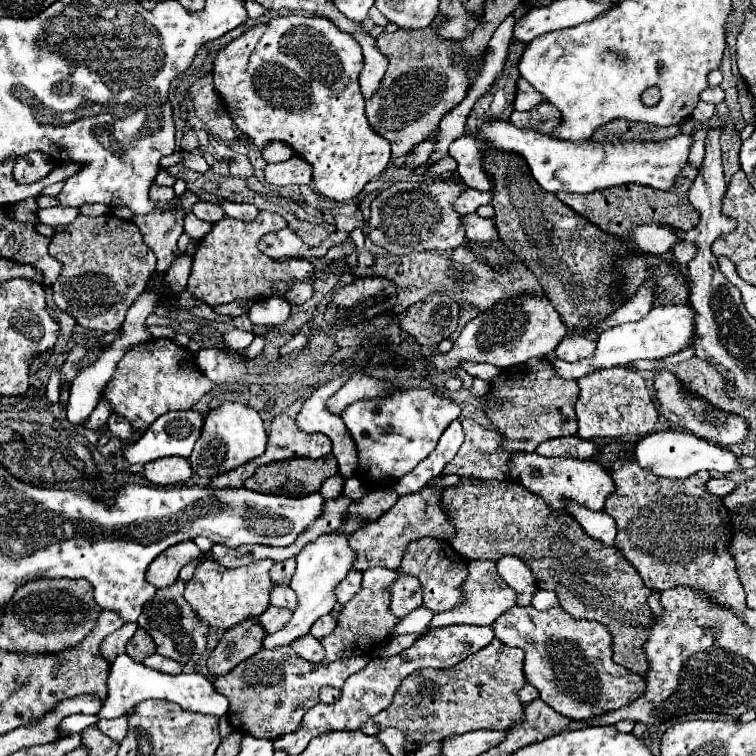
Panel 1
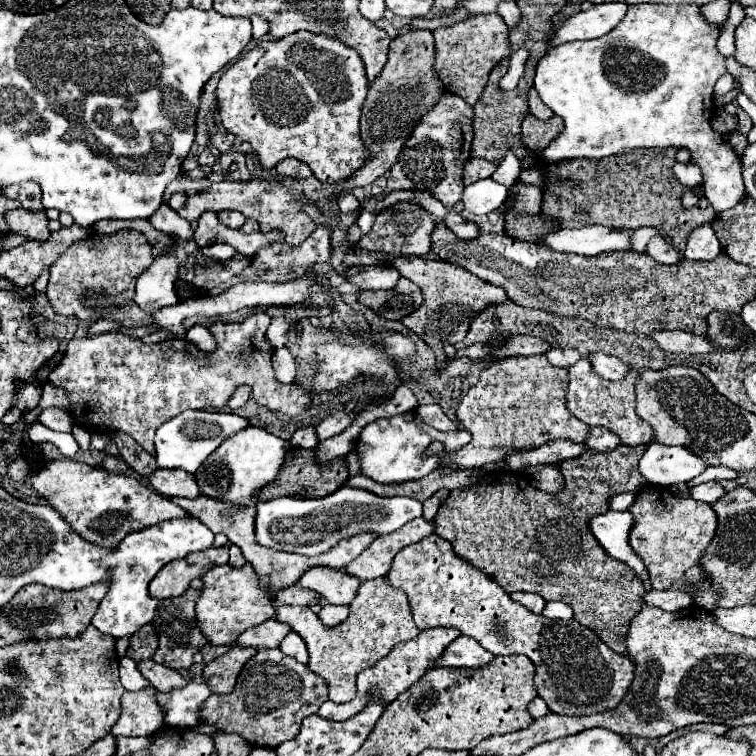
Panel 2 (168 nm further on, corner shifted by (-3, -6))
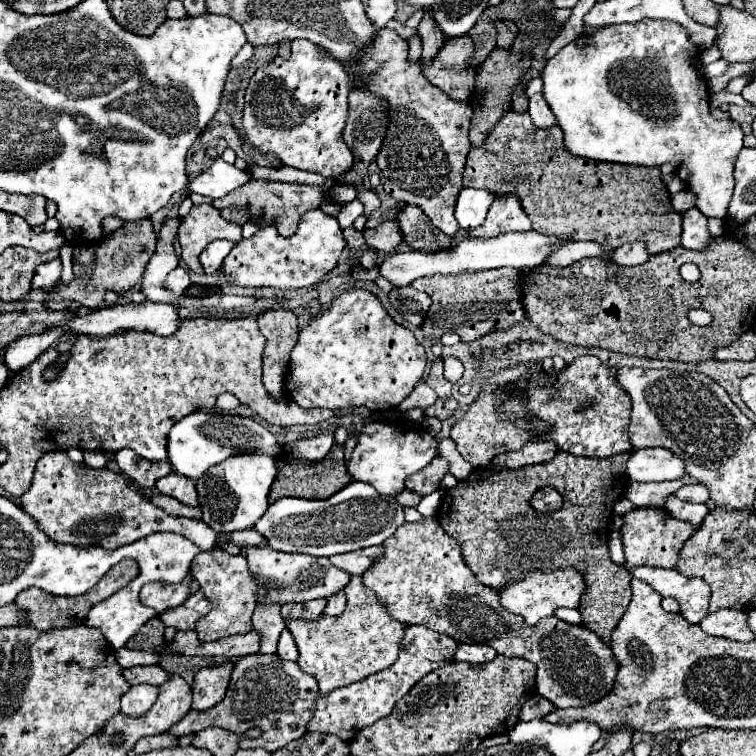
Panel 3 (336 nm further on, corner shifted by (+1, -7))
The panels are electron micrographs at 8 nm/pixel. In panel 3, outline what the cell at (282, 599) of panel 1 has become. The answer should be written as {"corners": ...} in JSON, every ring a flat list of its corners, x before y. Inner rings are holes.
{"corners":[[351,577,349,585,345,587,345,595,347,607,339,617,323,615,313,623,301,623,299,619,287,621,287,629,295,637,299,649,297,663,307,675,317,679,321,693,351,685,389,667,397,659,401,639,405,635,405,625,391,619,385,605,373,595,373,591,363,587,361,577]]}

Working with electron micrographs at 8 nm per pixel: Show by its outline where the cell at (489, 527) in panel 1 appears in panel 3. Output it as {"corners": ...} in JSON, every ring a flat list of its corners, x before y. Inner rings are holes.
{"corners":[[559,451,555,459,541,465,527,465,519,469,499,469,499,471,473,469,467,479,457,481,453,489,443,491,443,501,439,505,437,519,445,529,445,533,459,541,463,559,477,575,477,579,493,589,505,587,505,583,509,583,511,579,521,579,525,571,533,569,541,571,563,569,563,567,579,569,587,581,579,607,583,615,583,625,589,631,597,633,603,641,607,641,631,599,633,575,625,567,613,563,607,551,607,539,613,521,613,503,621,499,627,489,627,475,625,475,627,457,629,453,619,453,607,459,595,459,595,457,577,457],[545,485,555,487,563,497,563,507,559,511,539,513,529,505,533,493]]}

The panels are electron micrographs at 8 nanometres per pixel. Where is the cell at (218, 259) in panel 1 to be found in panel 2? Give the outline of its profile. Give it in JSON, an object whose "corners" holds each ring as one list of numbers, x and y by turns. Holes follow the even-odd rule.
{"corners":[[235,252,229,260,217,260,217,264,225,266,225,268,229,268,233,272,243,272,247,266,251,266,251,260,249,260,249,256,241,254,241,252]]}

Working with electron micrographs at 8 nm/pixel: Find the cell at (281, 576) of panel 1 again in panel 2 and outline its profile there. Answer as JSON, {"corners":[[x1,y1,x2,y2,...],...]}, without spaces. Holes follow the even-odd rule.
{"corners":[[297,584,277,590,277,604,299,604,299,606,311,606,315,602,315,596,311,590,305,590]]}

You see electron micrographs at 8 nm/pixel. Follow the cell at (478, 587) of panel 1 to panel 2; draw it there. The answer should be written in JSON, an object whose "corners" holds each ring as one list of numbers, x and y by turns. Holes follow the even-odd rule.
{"corners":[[433,628,433,630,425,630,421,632,417,638,413,638,411,642,401,642,397,646,391,648,391,652,381,658,375,666,371,668,365,668,361,670,361,674,357,674,357,698,351,700,351,702,345,702,345,704,333,704,333,702,325,702,321,708,319,708,319,716,327,718,327,720,347,720,351,716,355,716,357,712,363,710,363,706,367,704,369,696,371,694,381,694,381,698,385,700,385,704,393,702,401,692,405,692,413,682,417,682,431,666,431,662,435,658,441,656,441,652,445,650,445,646,449,642,453,642,457,636,461,636,461,632,457,628]]}

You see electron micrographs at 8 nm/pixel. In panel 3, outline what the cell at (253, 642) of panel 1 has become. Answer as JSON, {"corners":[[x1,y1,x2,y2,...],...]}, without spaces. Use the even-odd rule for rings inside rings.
{"corners":[[229,661,219,667,205,667,205,669,197,671,195,681,193,681,191,709,205,711,205,709,211,709,213,705,217,705,219,701,223,701,227,685,229,685,231,669,233,669,233,663]]}

